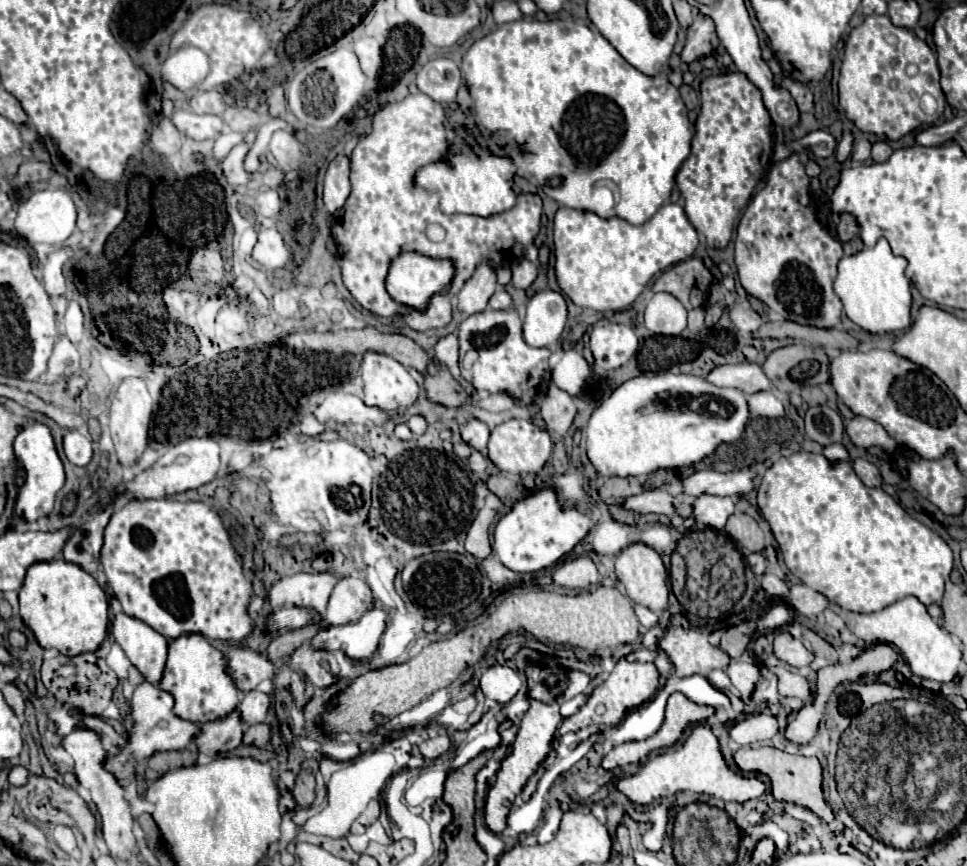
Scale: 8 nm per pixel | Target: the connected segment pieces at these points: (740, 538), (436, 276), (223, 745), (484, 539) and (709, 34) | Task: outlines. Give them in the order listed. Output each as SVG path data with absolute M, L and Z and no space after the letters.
M736 513L734 517L730 517L730 521L726 523L726 529L724 529L738 547L744 547L748 551L758 551L758 553L764 553L766 545L764 545L764 533L762 529L758 527L756 519L752 519L750 515L746 513Z
M400 251L390 263L388 277L386 277L386 291L396 303L400 303L408 309L426 311L428 303L434 295L446 293L450 289L454 271L456 271L456 267L450 259L434 259L434 257L426 257L418 251Z
M234 709L222 719L204 723L196 743L206 755L216 755L236 749L242 743L242 735L244 735L244 723L240 711Z
M480 517L472 523L468 537L466 537L466 551L474 555L476 559L486 559L492 551L490 547L490 531L488 523L484 523Z
M696 15L694 23L686 29L686 47L682 51L682 61L692 63L702 57L716 53L720 39L714 29L714 21L706 15Z

